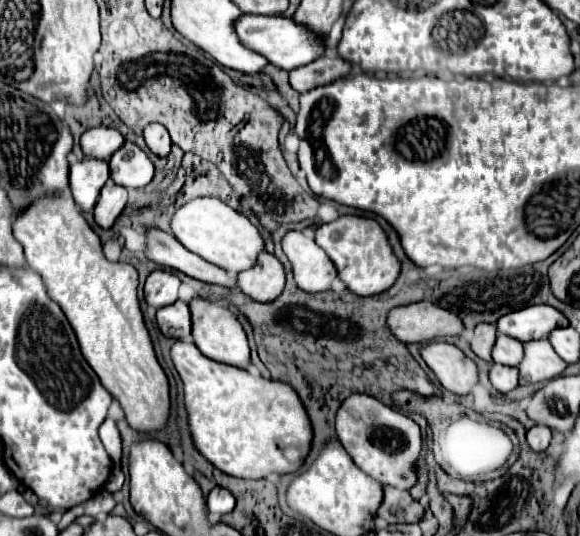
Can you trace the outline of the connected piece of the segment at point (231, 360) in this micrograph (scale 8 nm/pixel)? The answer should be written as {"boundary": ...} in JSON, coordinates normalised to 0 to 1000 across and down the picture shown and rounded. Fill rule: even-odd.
{"boundary":[[[334,554],[324,569],[331,584],[331,629],[334,629],[338,647],[369,674],[424,688],[431,677],[431,647],[428,647],[424,618],[417,603],[410,599],[410,591],[390,569],[359,562],[352,554]]]}

